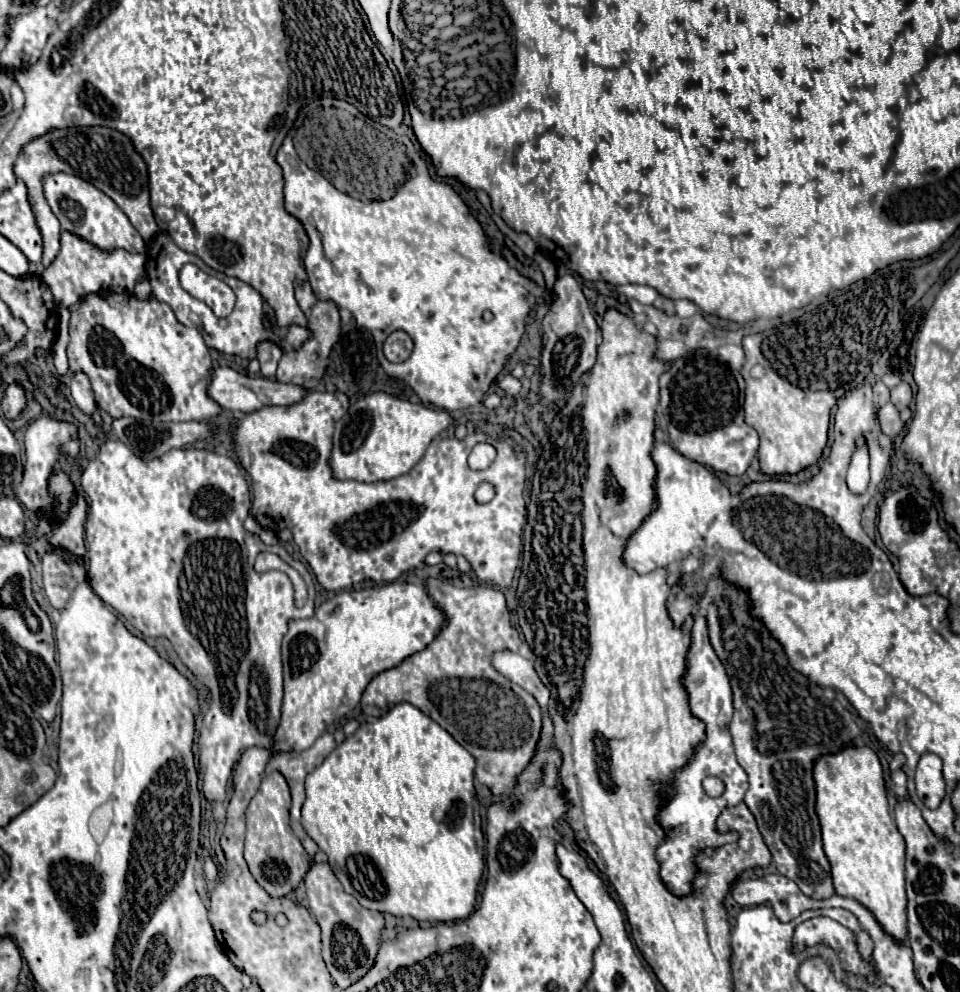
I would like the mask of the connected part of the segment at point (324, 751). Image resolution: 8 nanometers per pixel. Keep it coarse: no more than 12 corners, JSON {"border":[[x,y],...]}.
{"border":[[330,733],[300,753],[272,753],[266,769],[284,775],[292,793],[290,827],[308,855],[318,845],[300,825],[304,777],[336,747]]}

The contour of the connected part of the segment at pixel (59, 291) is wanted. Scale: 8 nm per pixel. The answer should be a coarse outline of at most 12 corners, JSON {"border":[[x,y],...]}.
{"border":[[64,231],[42,279],[64,309],[88,293],[132,293],[146,255]]}

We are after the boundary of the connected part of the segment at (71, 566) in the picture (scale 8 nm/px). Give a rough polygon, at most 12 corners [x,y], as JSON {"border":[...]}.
{"border":[[60,549],[42,557],[44,593],[62,609],[86,581],[82,561]]}

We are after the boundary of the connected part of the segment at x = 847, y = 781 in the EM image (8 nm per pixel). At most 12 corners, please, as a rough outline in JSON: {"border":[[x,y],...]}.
{"border":[[814,765],[836,893],[906,943],[904,839],[882,765]]}

